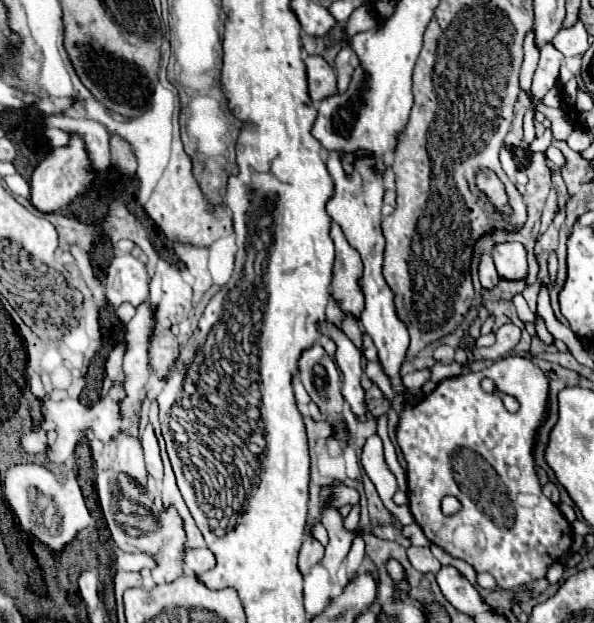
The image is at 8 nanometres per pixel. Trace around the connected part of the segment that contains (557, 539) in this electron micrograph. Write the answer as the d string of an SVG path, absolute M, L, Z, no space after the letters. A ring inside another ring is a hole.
M511 356L497 360L493 366L481 372L467 372L439 382L435 390L427 394L417 406L405 408L399 414L395 438L407 462L407 496L415 522L421 526L421 530L433 544L441 546L453 558L465 560L475 568L475 572L489 572L495 578L497 586L503 590L513 590L533 580L545 578L547 568L571 548L573 540L571 524L565 520L559 508L541 494L541 490L525 486L523 492L533 492L539 502L531 508L521 508L521 504L515 504L515 498L511 498L511 492L507 488L509 482L523 484L527 482L523 478L537 478L531 448L535 432L547 416L547 394L547 376L531 360ZM485 376L491 378L503 394L511 394L519 402L519 410L515 414L507 412L499 396L487 394L481 388L481 378ZM511 468L519 468L519 480L509 478ZM443 496L455 496L461 502L461 510L451 516L441 514Z

